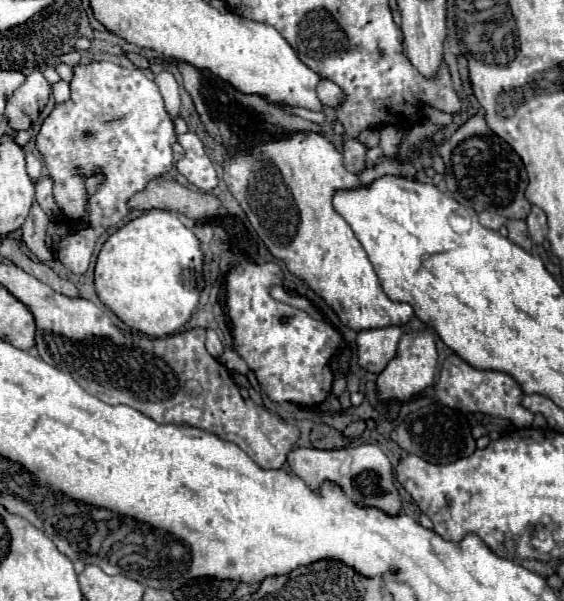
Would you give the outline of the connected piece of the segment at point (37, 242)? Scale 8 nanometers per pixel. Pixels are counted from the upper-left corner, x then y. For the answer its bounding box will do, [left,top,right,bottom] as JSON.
[22,202,54,262]

